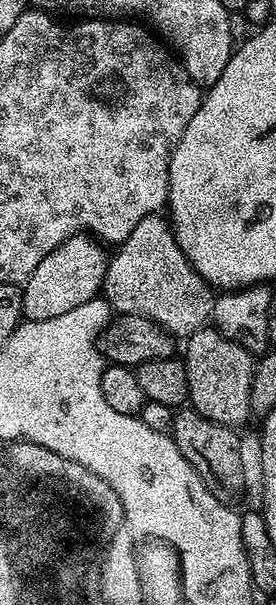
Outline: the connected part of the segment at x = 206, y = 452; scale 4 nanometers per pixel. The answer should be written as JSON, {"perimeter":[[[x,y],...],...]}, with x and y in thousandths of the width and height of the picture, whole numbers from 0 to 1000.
{"perimeter":[[[696,673],[659,674],[630,688],[620,711],[634,739],[649,739],[663,759],[707,772],[754,808],[819,831],[855,830],[855,821],[888,808],[888,762],[873,757],[873,736],[844,716],[855,714],[833,704],[779,699],[710,683]]]}

